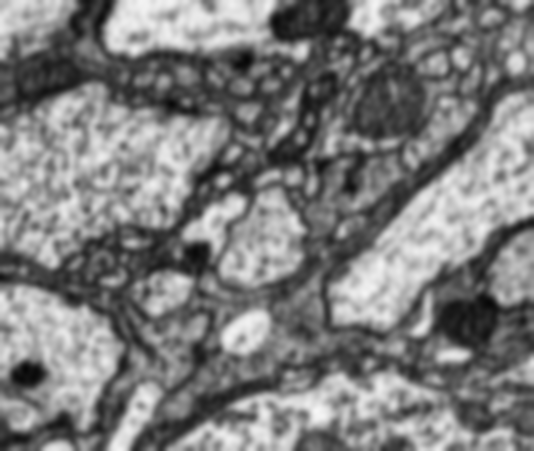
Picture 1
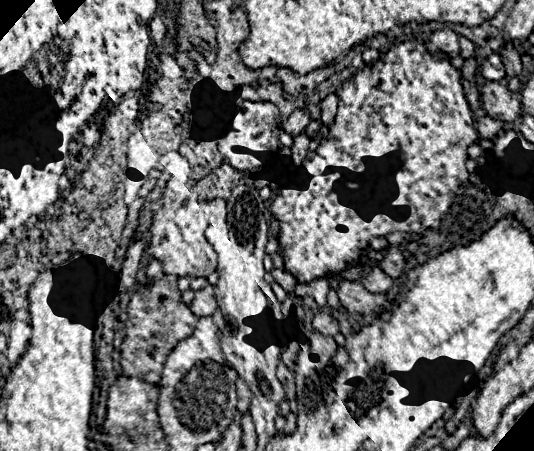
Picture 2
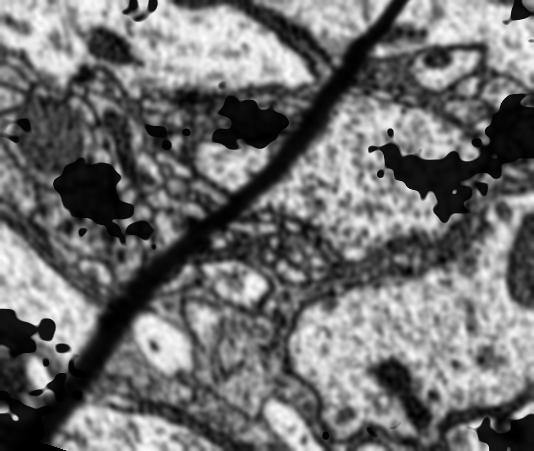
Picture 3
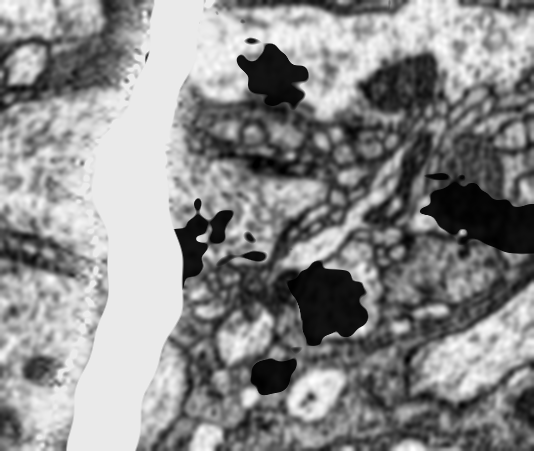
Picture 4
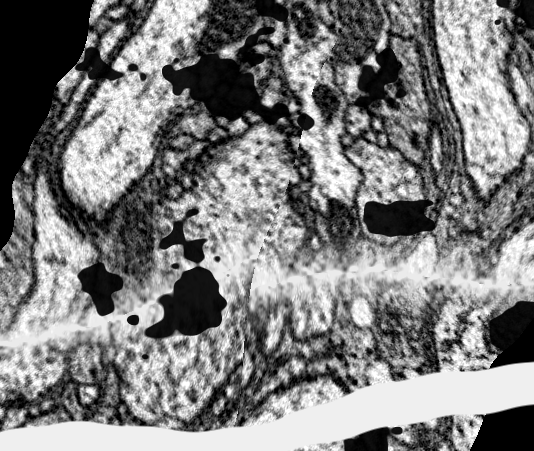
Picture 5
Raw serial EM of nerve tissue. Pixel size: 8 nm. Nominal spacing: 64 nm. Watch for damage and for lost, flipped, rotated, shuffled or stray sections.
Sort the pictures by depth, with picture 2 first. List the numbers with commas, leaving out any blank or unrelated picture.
2, 5, 4, 1, 3

